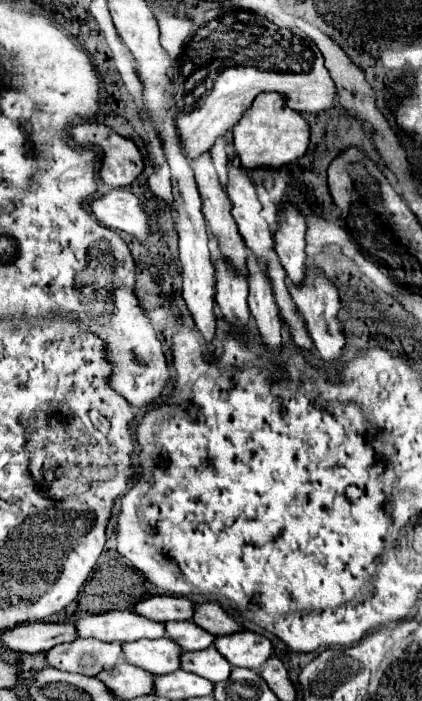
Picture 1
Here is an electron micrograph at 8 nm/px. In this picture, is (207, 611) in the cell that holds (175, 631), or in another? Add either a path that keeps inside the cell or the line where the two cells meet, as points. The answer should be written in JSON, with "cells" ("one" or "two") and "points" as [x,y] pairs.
{"cells":"two","points":[[191,620],[192,622],[196,623],[196,626],[203,628],[206,632],[208,632],[208,634],[212,634],[212,636],[215,637]]}

